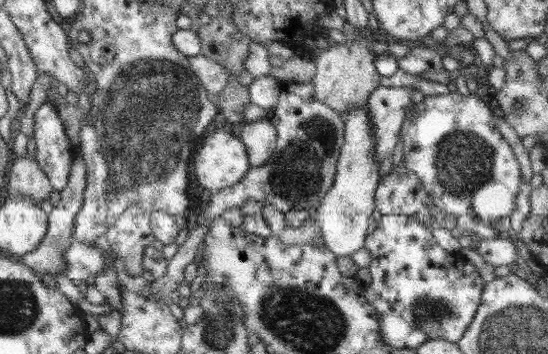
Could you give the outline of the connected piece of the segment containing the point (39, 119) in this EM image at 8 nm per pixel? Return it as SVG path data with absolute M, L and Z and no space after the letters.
M44 101L37 109L34 115L34 134L36 145L36 156L34 157L39 164L39 167L46 173L46 176L51 182L52 188L60 192L68 182L68 177L71 171L73 161L73 146L67 135L63 122L59 118L59 114L53 104Z

